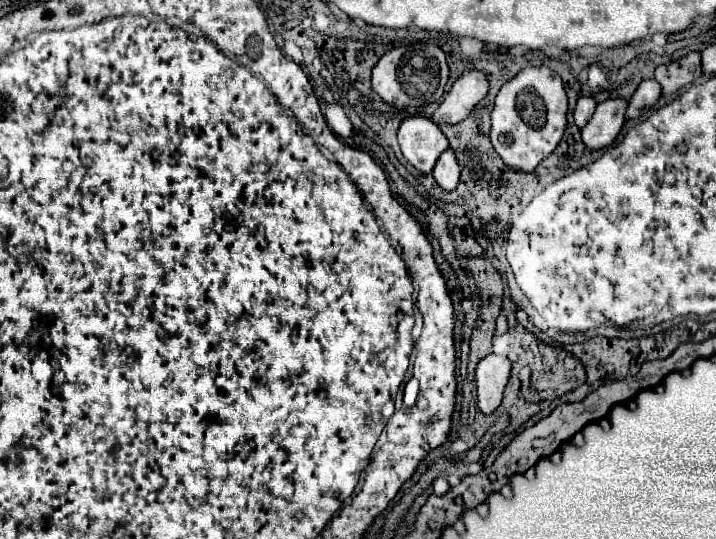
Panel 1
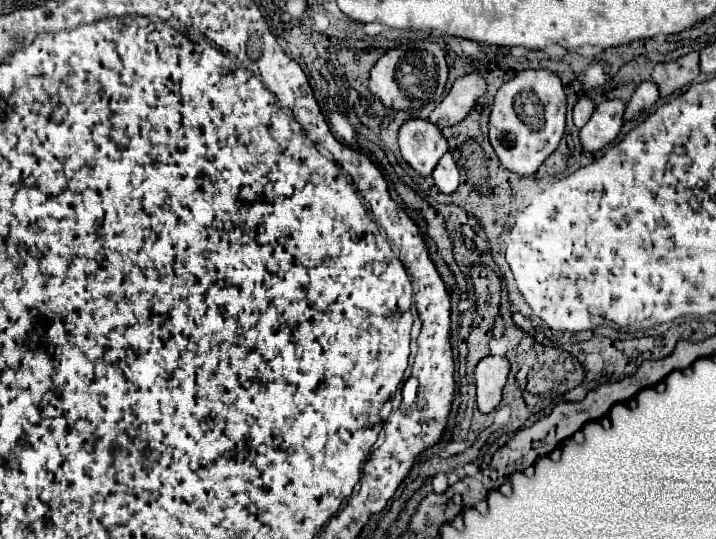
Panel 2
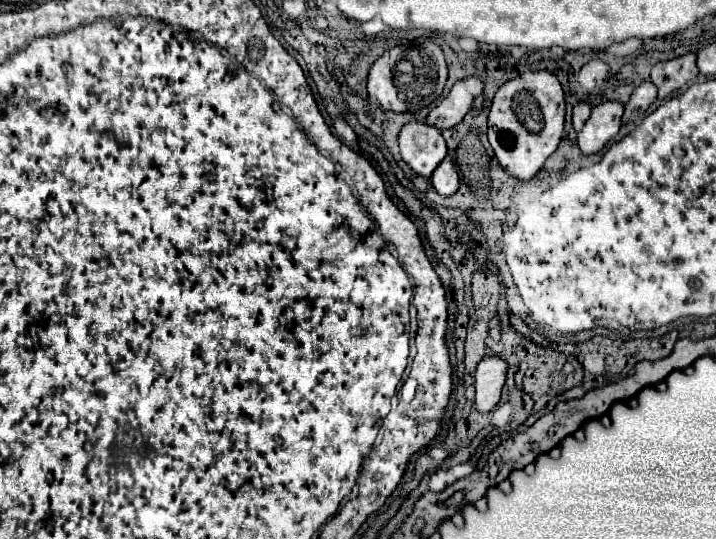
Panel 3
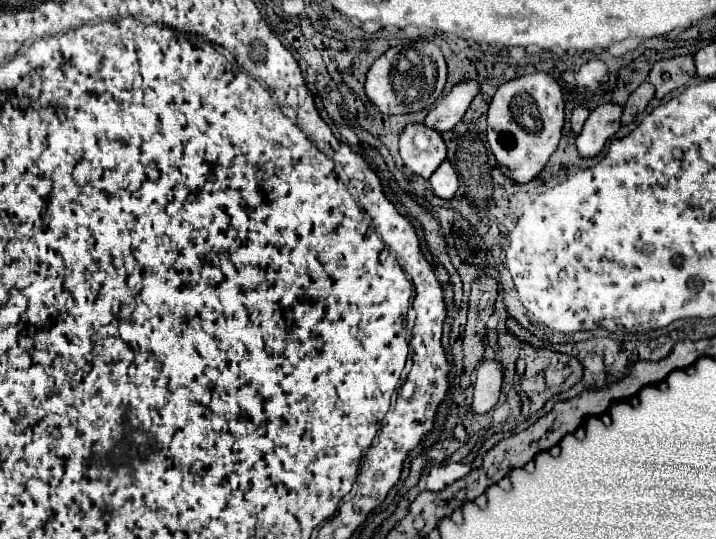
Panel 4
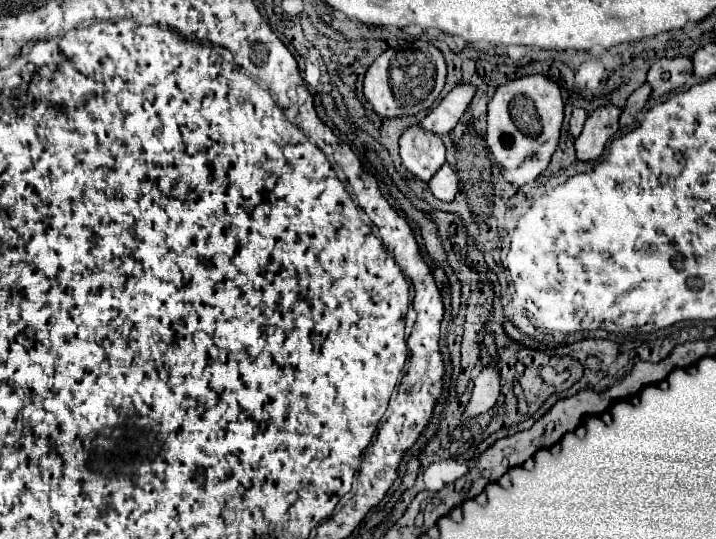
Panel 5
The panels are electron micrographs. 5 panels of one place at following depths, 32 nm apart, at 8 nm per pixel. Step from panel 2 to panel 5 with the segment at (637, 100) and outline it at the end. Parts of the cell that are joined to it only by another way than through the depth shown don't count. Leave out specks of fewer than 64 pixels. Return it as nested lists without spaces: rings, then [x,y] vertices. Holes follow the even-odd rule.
[[[648,84],[640,86],[638,90],[634,90],[634,94],[628,98],[628,102],[626,102],[624,110],[622,110],[622,116],[620,116],[620,126],[622,126],[622,128],[632,126],[632,124],[638,120],[644,104],[646,104],[646,100],[648,100],[648,96],[650,96],[650,86],[648,86]]]

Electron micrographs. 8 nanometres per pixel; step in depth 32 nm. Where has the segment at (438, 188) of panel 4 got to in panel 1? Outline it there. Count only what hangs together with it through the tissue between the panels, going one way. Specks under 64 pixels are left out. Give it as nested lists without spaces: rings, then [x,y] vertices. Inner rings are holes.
[[[448,148],[448,150],[440,156],[440,160],[436,162],[436,166],[434,166],[434,170],[432,170],[432,176],[434,176],[436,184],[438,184],[442,190],[446,190],[446,192],[456,190],[458,180],[460,180],[460,166],[458,166],[458,162],[456,162],[456,158],[454,158],[452,148]]]

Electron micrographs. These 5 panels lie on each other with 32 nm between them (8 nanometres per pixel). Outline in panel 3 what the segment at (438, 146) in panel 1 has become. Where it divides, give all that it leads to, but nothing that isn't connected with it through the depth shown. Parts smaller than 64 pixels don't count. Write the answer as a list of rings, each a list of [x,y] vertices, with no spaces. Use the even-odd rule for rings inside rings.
[[[410,122],[400,132],[400,156],[416,174],[430,178],[446,158],[446,142],[440,130],[424,122]]]

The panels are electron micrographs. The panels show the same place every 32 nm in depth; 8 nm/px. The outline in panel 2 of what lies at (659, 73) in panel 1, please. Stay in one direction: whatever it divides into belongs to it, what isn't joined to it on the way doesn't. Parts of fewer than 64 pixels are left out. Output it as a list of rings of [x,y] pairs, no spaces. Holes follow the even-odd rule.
[[[690,52],[674,62],[656,64],[652,70],[652,82],[656,82],[662,98],[666,98],[674,90],[680,90],[682,86],[694,82],[698,76],[700,76],[700,68],[698,68],[696,52]]]

